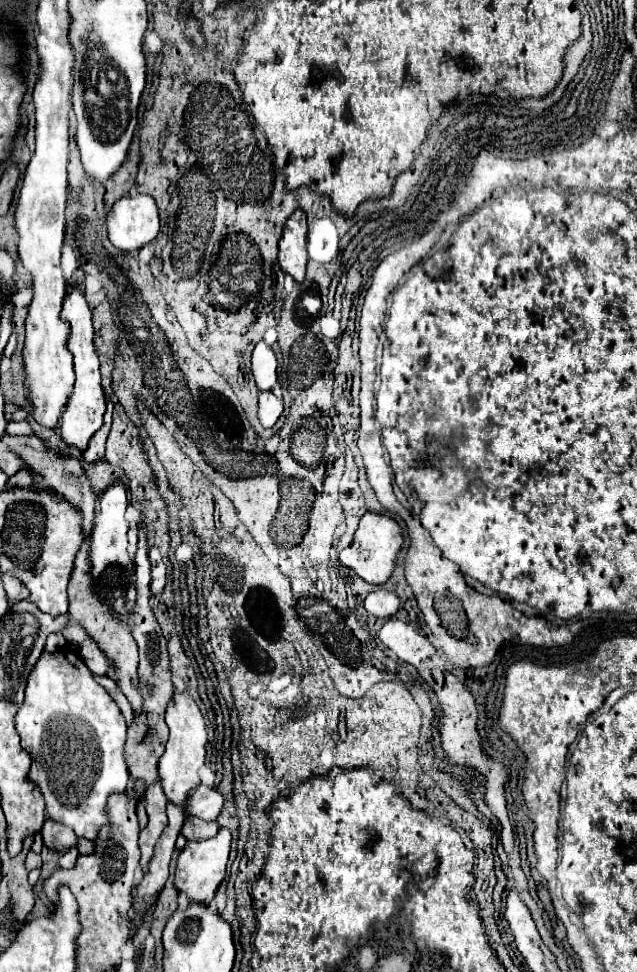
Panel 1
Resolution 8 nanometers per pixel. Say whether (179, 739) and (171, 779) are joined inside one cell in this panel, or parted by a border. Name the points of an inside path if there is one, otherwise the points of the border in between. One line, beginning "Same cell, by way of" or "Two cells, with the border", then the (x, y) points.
Same cell, by way of (175, 759)

